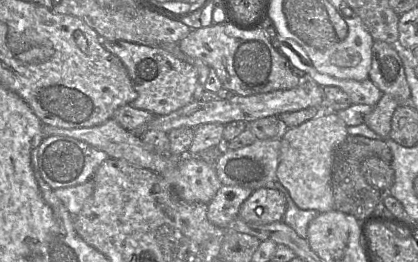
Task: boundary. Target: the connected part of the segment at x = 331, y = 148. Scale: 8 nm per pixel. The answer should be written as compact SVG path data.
M337 112L322 113L301 125L288 128L281 138L277 181L288 191L298 208L319 213L334 209L332 174L334 154L348 134L348 126Z

